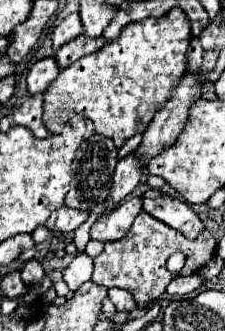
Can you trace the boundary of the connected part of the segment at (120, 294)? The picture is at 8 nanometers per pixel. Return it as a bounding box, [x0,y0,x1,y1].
[108,288,136,312]

